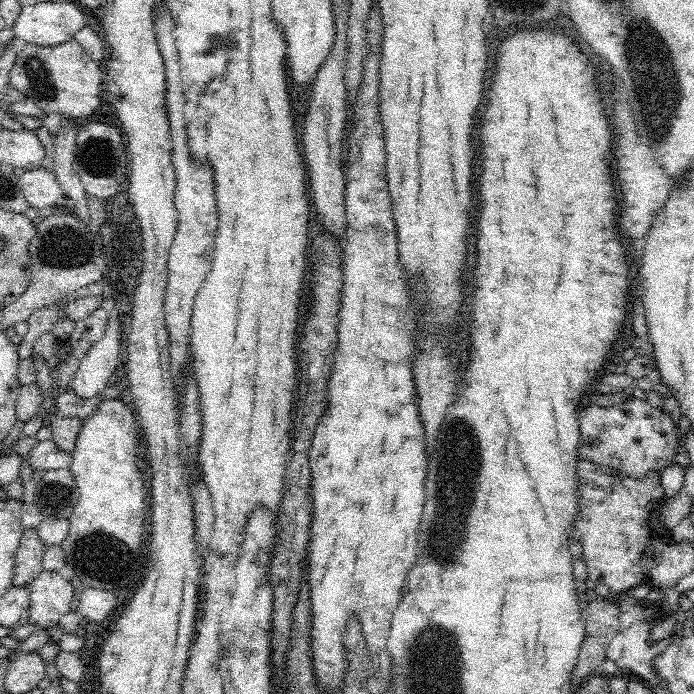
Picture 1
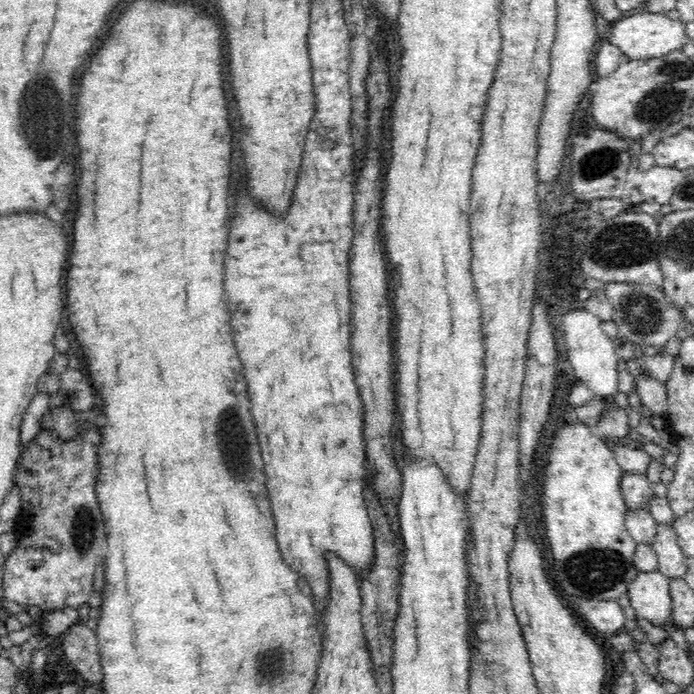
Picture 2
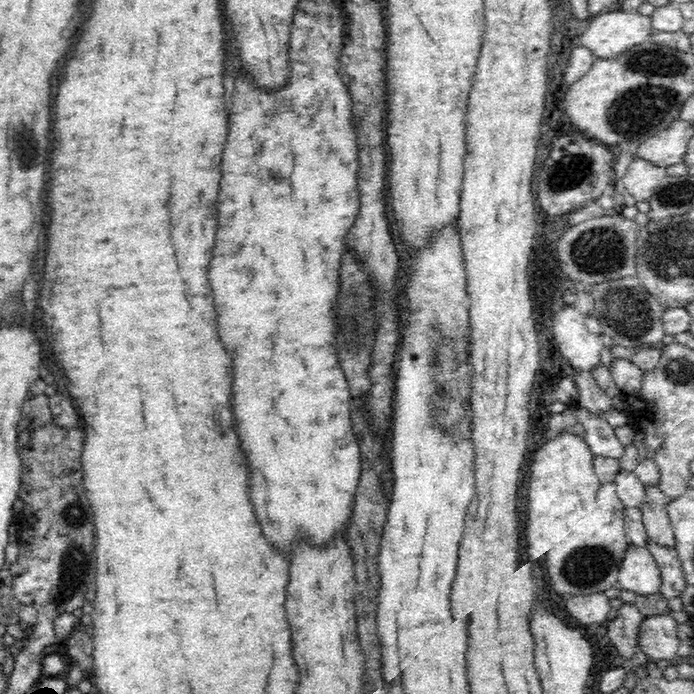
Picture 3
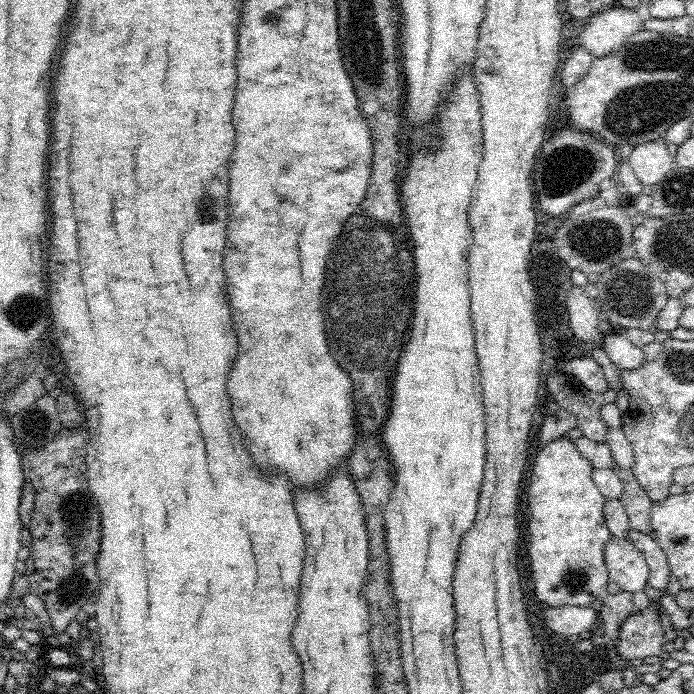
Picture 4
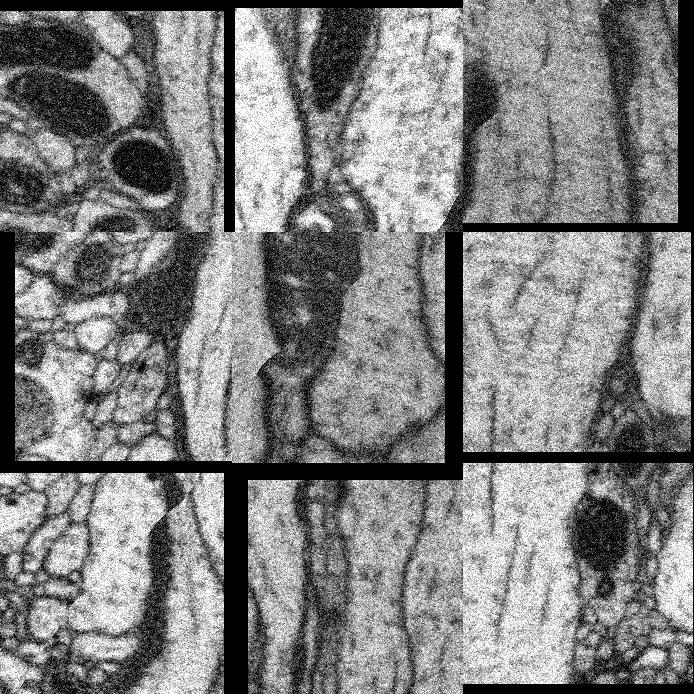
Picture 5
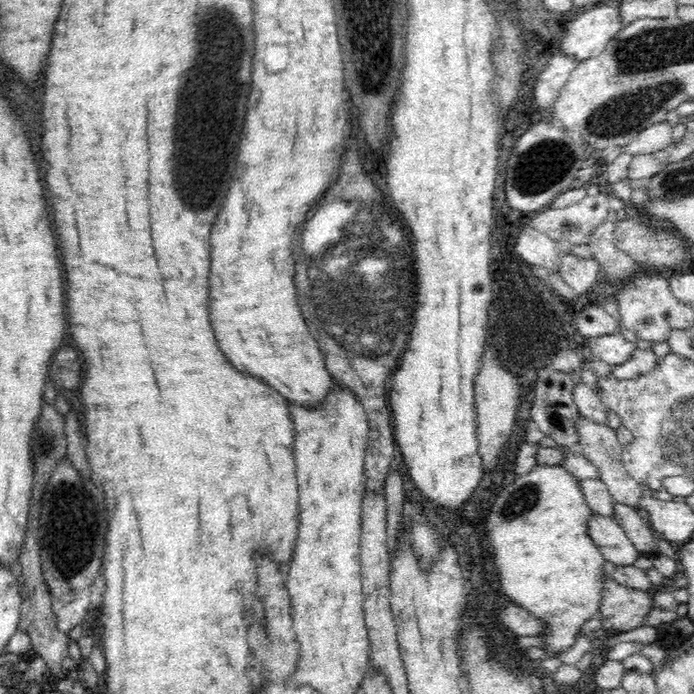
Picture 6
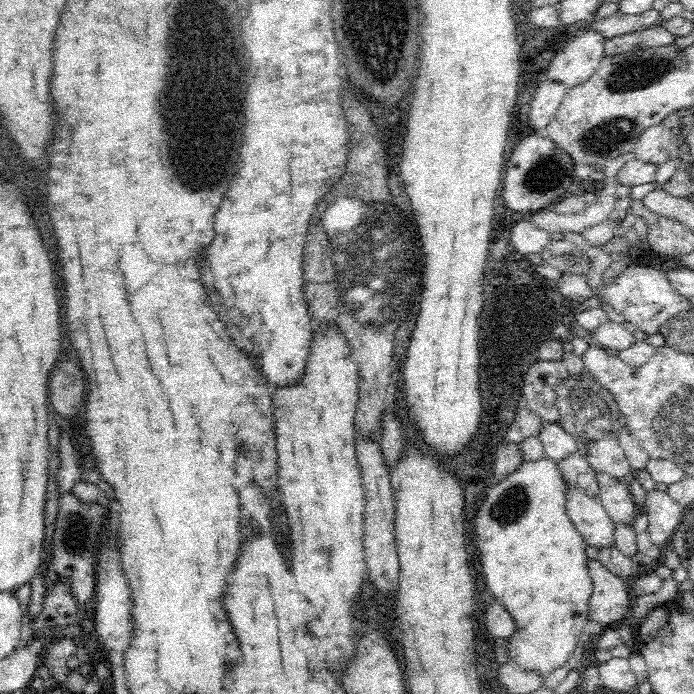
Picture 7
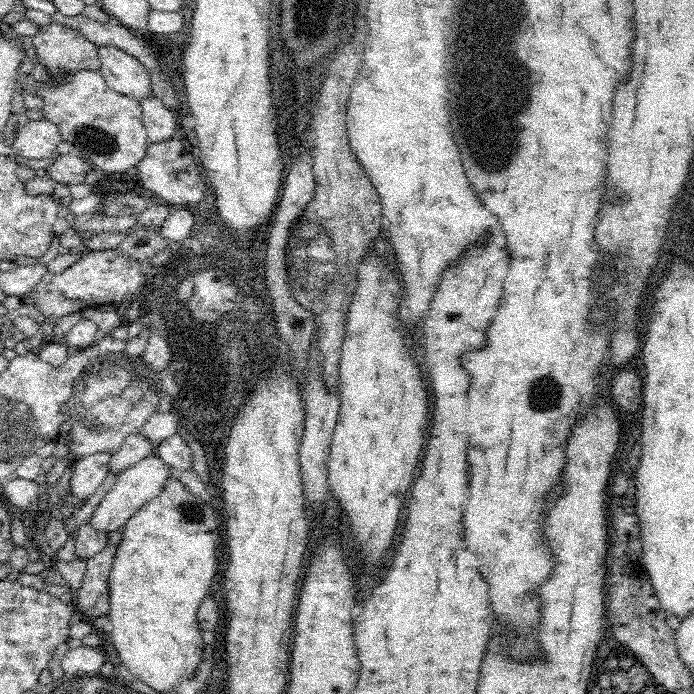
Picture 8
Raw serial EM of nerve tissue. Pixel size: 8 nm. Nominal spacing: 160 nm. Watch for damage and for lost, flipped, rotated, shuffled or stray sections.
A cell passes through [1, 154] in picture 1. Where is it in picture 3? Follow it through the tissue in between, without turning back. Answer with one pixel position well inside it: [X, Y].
[666, 149]

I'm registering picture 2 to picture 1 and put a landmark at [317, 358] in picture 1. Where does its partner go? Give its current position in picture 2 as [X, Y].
[366, 360]

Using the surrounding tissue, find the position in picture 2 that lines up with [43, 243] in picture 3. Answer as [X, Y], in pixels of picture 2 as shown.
[62, 229]

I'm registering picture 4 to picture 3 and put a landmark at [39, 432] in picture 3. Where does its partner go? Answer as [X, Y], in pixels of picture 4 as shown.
[47, 426]

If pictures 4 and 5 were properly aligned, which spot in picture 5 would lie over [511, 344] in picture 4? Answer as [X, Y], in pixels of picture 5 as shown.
[201, 318]

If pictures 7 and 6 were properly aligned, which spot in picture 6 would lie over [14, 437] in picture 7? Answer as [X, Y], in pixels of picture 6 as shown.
[13, 421]

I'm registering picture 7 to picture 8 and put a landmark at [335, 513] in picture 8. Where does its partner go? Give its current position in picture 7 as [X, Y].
[358, 513]

